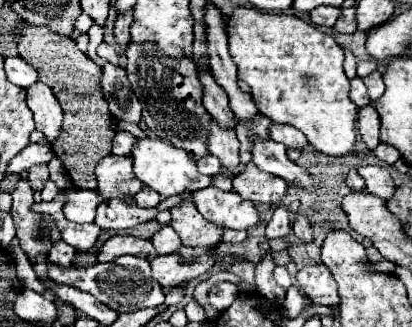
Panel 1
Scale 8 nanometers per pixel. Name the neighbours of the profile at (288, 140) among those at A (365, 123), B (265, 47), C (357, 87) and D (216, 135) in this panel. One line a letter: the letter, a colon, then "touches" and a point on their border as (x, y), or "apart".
A: apart
B: touches (295, 127)
C: apart
D: apart

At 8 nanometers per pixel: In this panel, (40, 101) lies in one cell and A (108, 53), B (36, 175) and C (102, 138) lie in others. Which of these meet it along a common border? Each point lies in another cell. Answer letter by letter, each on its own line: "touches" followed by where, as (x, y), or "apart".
A: apart
B: apart
C: touches (59, 105)

